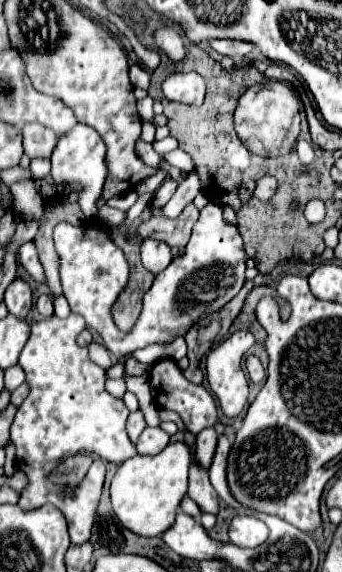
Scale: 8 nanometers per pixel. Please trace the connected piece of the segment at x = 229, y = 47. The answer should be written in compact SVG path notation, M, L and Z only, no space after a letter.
M211 40L209 44L213 50L217 50L219 54L225 54L225 56L231 56L233 60L241 60L253 50L253 44L239 42L239 40Z

